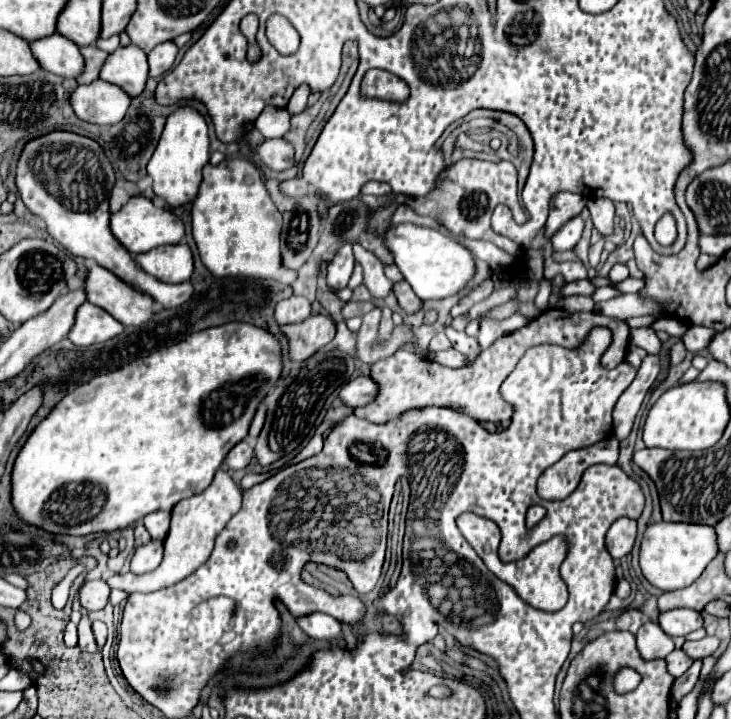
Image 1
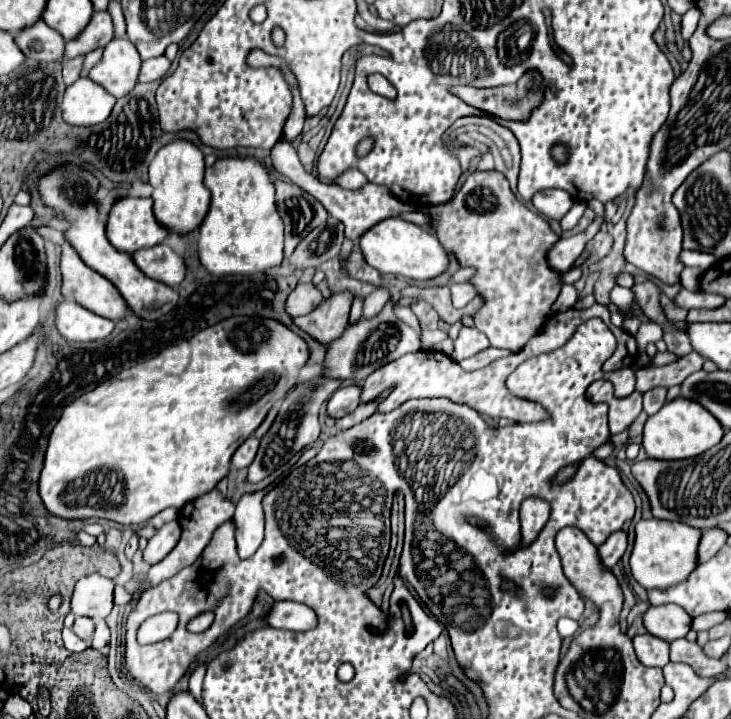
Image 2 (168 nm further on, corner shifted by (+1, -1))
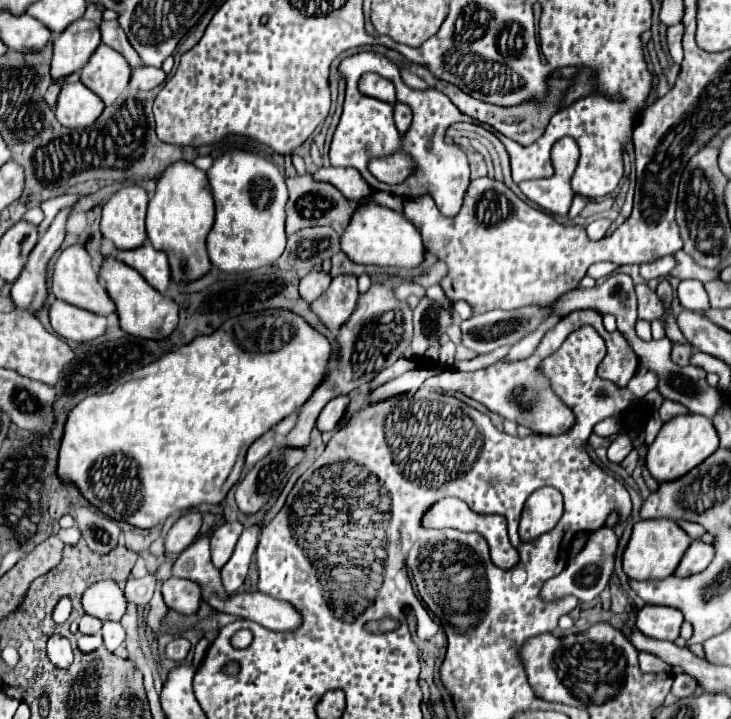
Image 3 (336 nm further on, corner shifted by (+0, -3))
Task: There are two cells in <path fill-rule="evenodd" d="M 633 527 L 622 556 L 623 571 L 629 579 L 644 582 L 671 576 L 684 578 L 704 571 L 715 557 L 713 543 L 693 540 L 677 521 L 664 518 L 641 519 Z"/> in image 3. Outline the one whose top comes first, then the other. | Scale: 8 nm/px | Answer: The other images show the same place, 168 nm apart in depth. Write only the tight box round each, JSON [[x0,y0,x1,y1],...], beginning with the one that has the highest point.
[[622,519,692,581],[674,539,715,578]]

